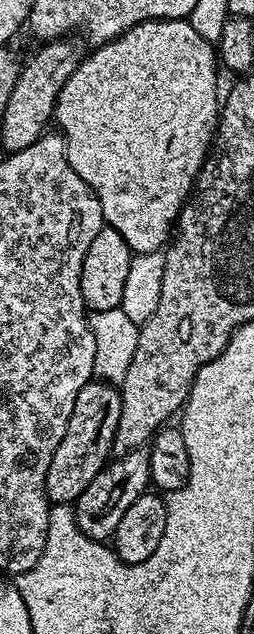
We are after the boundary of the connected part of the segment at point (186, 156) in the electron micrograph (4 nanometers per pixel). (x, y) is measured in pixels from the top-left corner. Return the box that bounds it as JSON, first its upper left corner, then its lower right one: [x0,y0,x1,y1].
[53,18,219,254]

